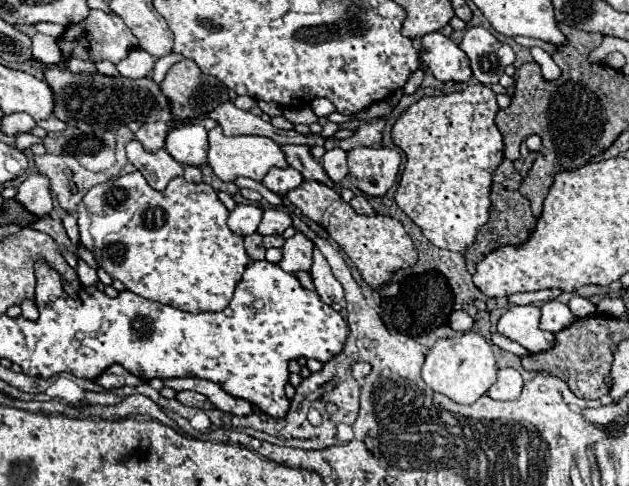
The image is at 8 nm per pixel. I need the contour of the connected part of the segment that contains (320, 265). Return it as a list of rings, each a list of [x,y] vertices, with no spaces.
[[[318,249],[314,251],[314,265],[312,265],[310,273],[314,279],[314,287],[324,303],[330,305],[330,303],[340,303],[344,299],[344,289],[342,289],[340,281],[336,281],[326,257]]]

